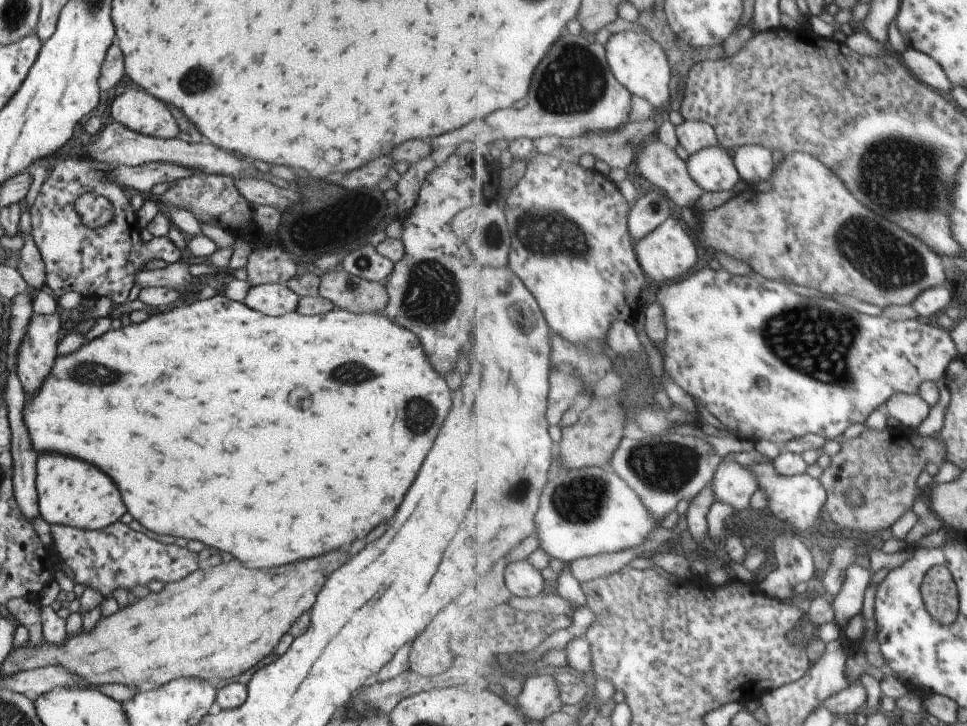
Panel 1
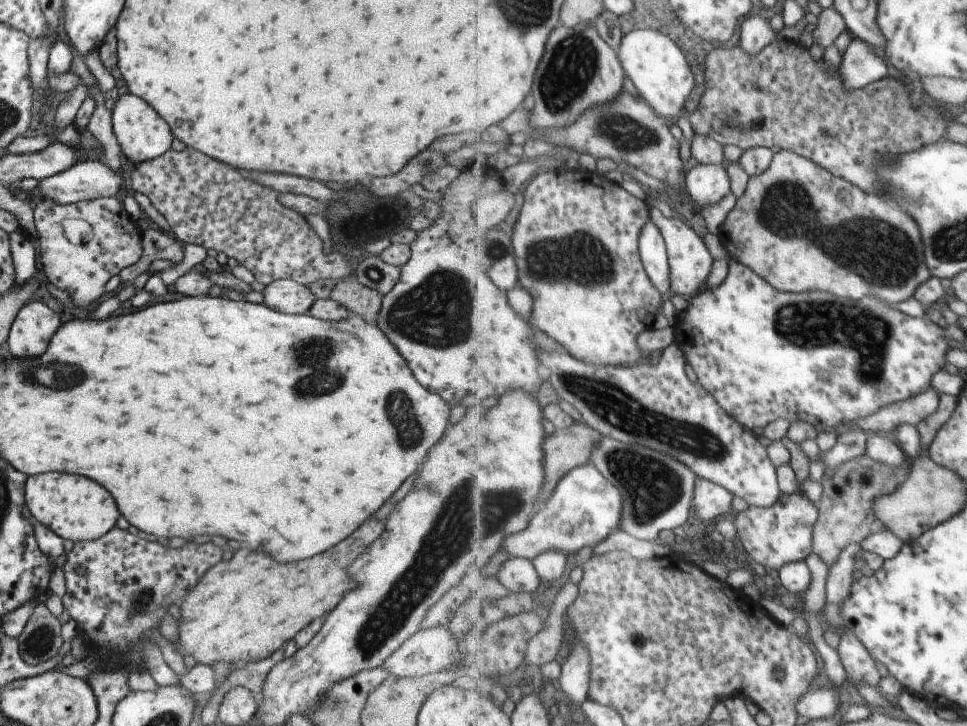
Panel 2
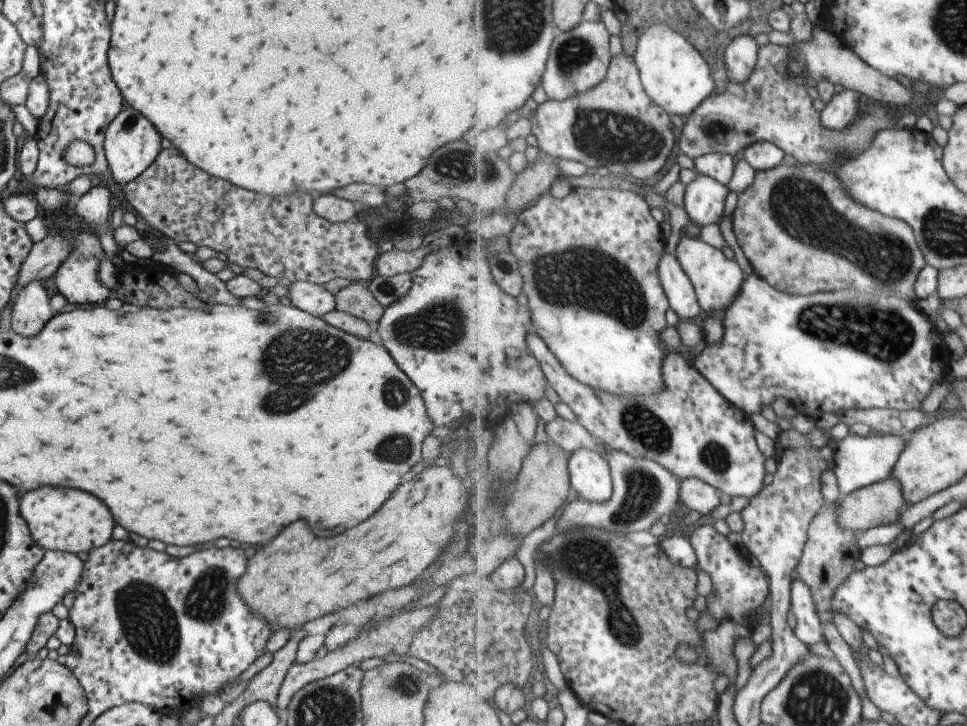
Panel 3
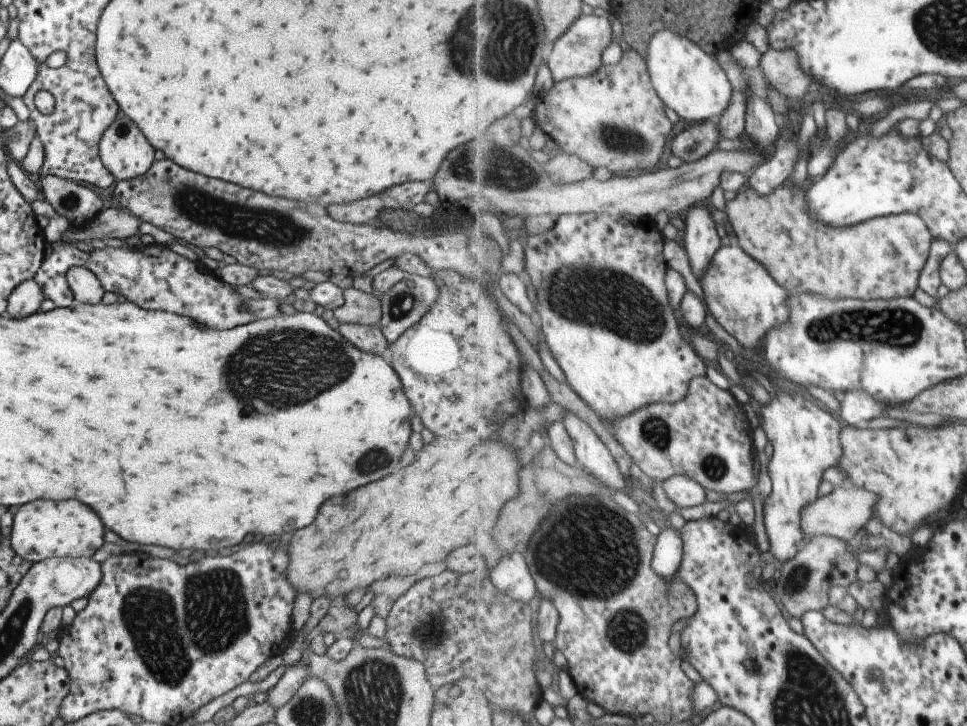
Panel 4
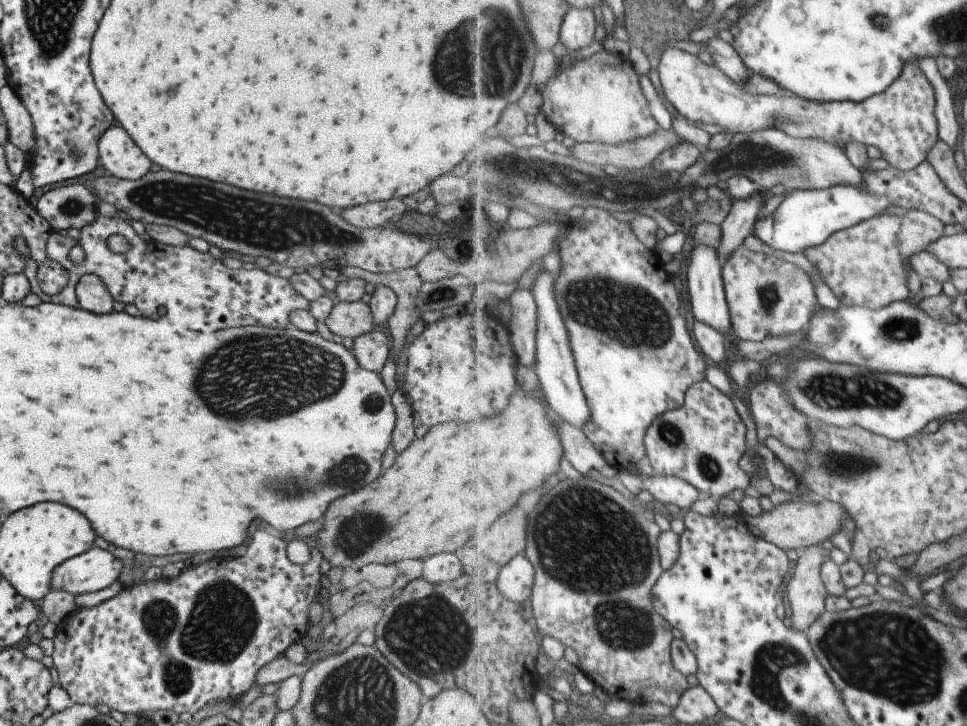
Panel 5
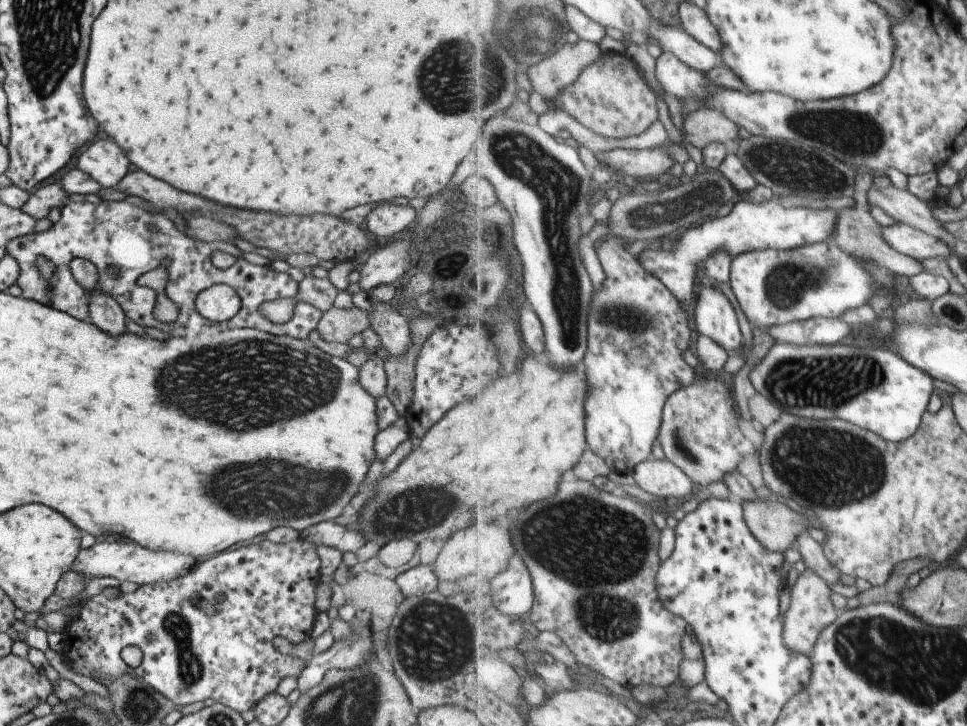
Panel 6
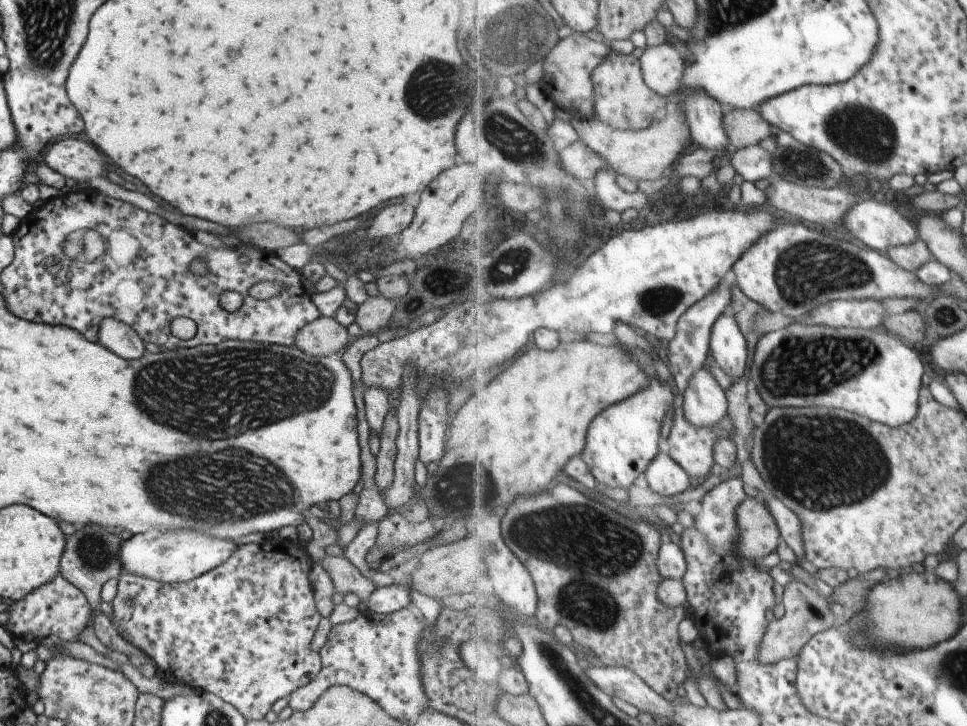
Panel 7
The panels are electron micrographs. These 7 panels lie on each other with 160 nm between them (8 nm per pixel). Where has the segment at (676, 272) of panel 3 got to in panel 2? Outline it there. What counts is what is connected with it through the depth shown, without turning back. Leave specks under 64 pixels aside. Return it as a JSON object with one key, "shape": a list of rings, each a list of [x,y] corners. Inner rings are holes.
{"shape":[[[652,221],[640,232],[640,255],[648,271],[649,278],[663,293],[671,290],[668,250],[664,236],[659,227]]]}

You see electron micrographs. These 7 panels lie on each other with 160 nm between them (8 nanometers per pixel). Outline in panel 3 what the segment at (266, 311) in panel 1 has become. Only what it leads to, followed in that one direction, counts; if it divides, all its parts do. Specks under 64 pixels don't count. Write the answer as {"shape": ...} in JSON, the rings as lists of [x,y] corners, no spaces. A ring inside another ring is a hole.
{"shape":[[[291,282],[286,297],[291,306],[315,317],[335,310],[335,296],[322,285],[311,282]]]}

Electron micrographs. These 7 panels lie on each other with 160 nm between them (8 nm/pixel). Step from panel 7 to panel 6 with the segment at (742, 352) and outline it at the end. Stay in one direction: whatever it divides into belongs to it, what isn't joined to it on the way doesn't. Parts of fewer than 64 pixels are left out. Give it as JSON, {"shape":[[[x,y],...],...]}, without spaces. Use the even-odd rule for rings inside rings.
{"shape":[[[704,281],[694,308],[694,319],[699,333],[710,336],[729,352],[739,352],[743,334],[739,328],[739,314],[731,300],[721,290]]]}

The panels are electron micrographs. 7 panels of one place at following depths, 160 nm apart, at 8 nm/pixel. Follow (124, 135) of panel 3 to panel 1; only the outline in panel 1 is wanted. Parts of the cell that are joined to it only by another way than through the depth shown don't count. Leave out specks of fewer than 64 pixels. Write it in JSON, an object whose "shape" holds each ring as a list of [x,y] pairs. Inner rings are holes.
{"shape":[[[131,87],[119,96],[112,96],[107,110],[110,112],[114,121],[117,121],[133,132],[162,139],[173,139],[177,136],[177,132],[179,132],[177,124],[167,107],[165,107],[165,104],[144,90],[135,90],[135,88]]]}

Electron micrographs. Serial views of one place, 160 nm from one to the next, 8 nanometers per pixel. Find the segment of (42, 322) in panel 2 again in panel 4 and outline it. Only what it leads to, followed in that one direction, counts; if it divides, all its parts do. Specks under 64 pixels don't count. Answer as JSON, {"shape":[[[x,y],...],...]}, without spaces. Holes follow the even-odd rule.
{"shape":[[[35,279],[20,282],[7,297],[5,315],[15,318],[25,318],[39,310],[39,304],[44,299]]]}

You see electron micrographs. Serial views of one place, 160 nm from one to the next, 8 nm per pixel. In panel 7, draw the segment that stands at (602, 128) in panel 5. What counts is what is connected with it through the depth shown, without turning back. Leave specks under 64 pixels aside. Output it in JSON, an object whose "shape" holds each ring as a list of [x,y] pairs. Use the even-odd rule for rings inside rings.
{"shape":[[[613,50],[594,70],[594,116],[593,118],[616,129],[643,130],[661,118],[668,105],[668,97],[660,95],[645,82],[640,58],[621,55]]]}

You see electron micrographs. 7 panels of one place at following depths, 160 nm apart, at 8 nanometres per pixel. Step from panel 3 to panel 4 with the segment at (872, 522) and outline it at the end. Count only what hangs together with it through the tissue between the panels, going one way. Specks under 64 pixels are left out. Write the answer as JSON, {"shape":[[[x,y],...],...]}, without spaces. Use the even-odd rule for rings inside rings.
{"shape":[[[855,486],[838,487],[824,497],[819,497],[817,502],[809,505],[802,513],[802,529],[807,540],[819,535],[831,535],[841,540],[853,543],[859,530],[869,524],[869,520],[874,516],[876,504],[880,501],[880,496],[873,491]]]}

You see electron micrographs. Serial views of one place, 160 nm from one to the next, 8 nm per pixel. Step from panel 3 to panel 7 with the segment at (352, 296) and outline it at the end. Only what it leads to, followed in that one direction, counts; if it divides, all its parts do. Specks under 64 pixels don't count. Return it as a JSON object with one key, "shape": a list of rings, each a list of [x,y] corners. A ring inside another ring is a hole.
{"shape":[[[320,316],[295,335],[293,346],[309,356],[336,356],[351,340],[347,329],[333,317]]]}

